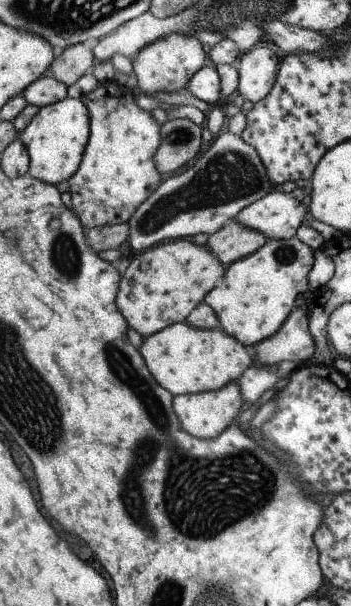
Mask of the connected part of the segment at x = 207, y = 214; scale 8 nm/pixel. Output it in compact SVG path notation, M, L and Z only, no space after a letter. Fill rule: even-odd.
M233 131L217 134L209 150L185 172L161 182L128 220L128 242L139 252L159 243L217 232L246 206L276 189L257 149Z

